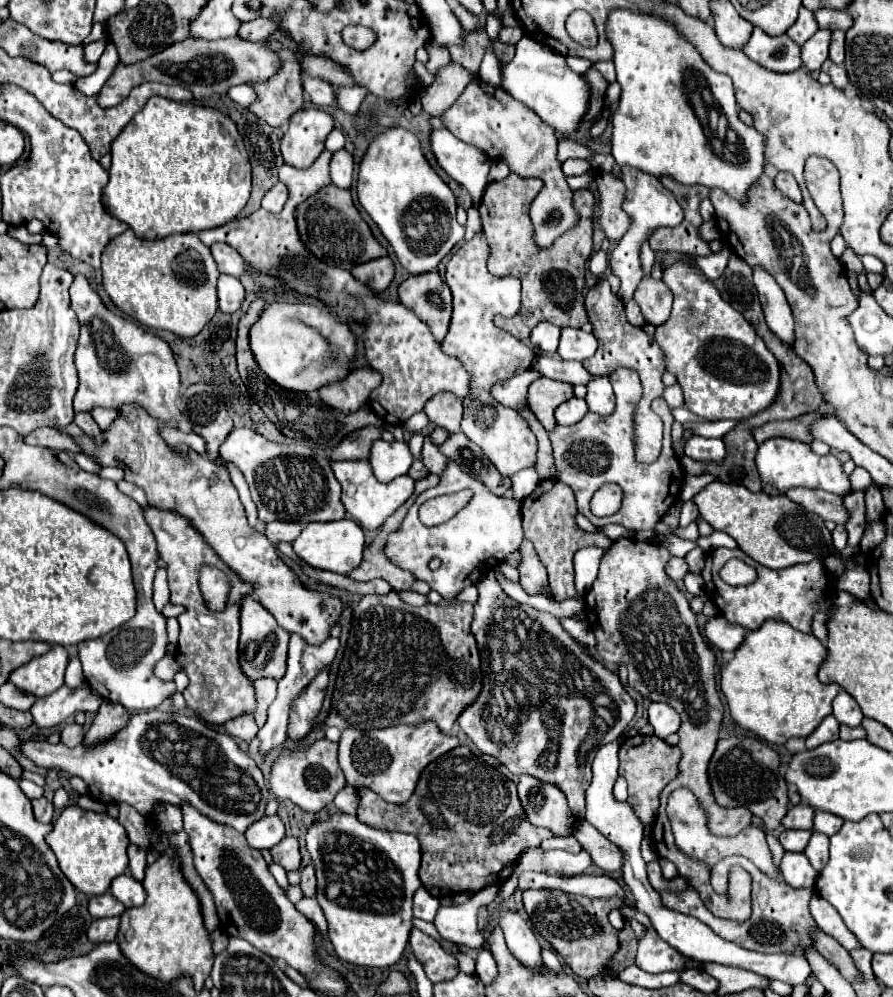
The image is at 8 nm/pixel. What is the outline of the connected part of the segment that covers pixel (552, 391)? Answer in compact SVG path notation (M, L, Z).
M541 377L529 385L527 405L546 431L551 432L556 425L555 409L571 397L573 397L573 389L569 383Z

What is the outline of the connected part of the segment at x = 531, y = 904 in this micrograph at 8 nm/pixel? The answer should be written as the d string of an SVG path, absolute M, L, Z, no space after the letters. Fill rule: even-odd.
M529 889L523 893L523 905L535 929L551 943L575 975L593 979L597 975L609 977L613 973L609 961L619 949L619 939L617 929L613 929L607 915L611 909L621 907L617 897L589 899L583 895L569 895L559 889Z

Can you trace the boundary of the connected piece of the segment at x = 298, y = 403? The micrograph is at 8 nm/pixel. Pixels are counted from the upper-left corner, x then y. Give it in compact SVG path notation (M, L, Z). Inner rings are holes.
M257 299L251 303L247 315L241 317L239 321L239 335L237 335L237 367L239 367L239 375L243 379L243 383L249 389L251 399L263 409L263 413L267 415L267 419L289 439L295 441L305 441L317 447L329 447L335 449L339 445L339 441L343 441L343 437L347 437L349 433L363 429L367 425L375 425L381 427L383 421L373 413L373 409L369 405L363 405L361 409L353 411L353 413L341 413L337 409L331 409L329 405L325 405L317 393L289 393L287 389L281 389L279 385L273 385L273 381L269 381L269 377L265 377L265 373L261 373L253 351L249 347L249 329L251 325L257 321L257 317L261 315L265 307L263 299Z

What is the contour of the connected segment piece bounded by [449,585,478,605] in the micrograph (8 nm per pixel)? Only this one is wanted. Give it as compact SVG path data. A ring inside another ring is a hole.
M471 585L469 587L466 587L459 593L459 595L453 600L453 602L449 603L449 605L456 605L457 603L463 603L463 602L470 602L472 604L475 604L478 599L478 590L475 585Z

